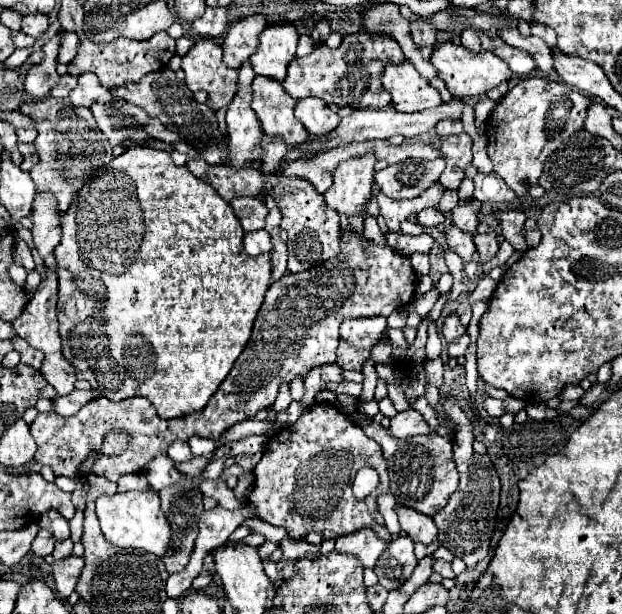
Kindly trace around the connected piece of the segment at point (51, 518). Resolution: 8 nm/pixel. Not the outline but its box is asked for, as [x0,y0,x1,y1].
[36,511,70,541]

